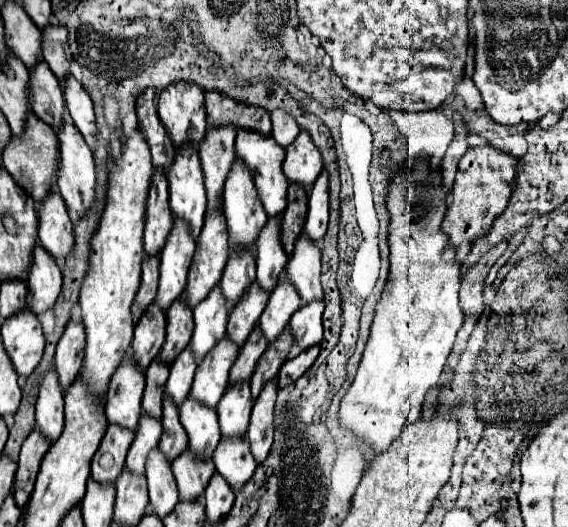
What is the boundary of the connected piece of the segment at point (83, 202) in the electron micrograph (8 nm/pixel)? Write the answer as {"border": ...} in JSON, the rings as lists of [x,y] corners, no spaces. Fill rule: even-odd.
{"border":[[[66,122],[58,130],[58,140],[60,140],[60,172],[58,172],[60,178],[58,178],[58,188],[60,188],[60,194],[62,194],[70,214],[74,214],[76,218],[82,218],[84,214],[88,214],[92,202],[96,200],[94,158],[92,158],[92,152],[88,148],[88,144],[82,138],[82,134],[70,122]]]}

